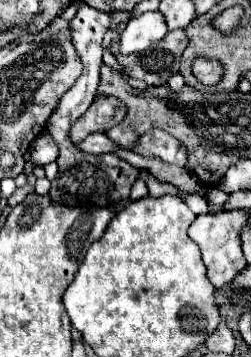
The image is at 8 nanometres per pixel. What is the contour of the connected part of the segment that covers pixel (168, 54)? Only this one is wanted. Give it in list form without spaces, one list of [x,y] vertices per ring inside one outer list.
[[[176,29],[168,33],[160,43],[156,43],[156,47],[132,53],[128,57],[120,57],[120,53],[116,53],[116,45],[118,35],[114,37],[112,53],[124,65],[128,77],[142,79],[148,85],[166,85],[168,79],[178,73],[182,53],[188,47],[188,37],[182,29]]]

